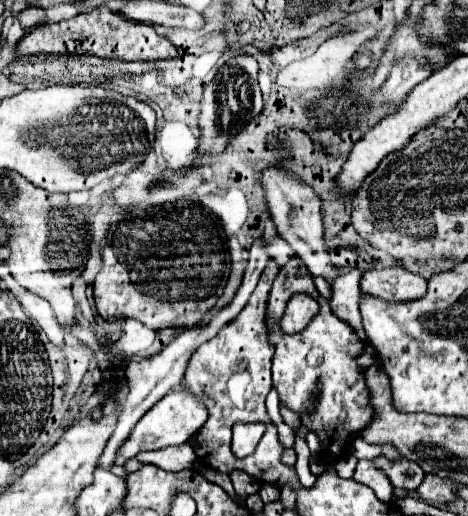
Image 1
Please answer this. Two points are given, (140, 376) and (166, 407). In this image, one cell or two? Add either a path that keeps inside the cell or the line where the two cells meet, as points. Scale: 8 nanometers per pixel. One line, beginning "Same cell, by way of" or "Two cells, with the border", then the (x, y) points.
Two cells, with the border (118, 456), (118, 449), (121, 447), (121, 444), (125, 443), (129, 432), (132, 432), (135, 424), (161, 398), (179, 388)

